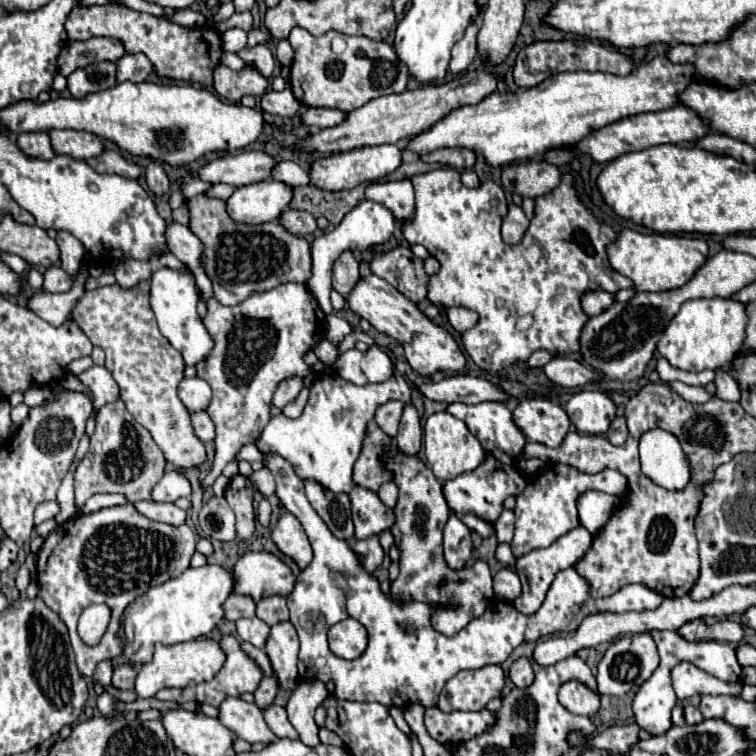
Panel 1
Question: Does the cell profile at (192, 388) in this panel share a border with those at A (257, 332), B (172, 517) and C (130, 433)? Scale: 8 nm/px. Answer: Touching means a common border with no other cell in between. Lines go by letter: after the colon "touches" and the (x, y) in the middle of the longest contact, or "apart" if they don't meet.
A: touches (210, 388)
B: apart
C: apart

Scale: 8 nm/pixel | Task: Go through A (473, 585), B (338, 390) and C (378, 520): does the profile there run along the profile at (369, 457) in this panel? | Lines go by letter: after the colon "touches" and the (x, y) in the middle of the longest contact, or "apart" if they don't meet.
A: touches (390, 468)
B: touches (359, 454)
C: touches (367, 488)

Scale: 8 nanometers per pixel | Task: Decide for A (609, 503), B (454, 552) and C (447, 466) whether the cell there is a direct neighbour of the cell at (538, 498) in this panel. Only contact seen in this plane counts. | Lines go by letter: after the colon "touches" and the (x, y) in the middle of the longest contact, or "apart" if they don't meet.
A: touches (580, 495)
B: apart
C: apart

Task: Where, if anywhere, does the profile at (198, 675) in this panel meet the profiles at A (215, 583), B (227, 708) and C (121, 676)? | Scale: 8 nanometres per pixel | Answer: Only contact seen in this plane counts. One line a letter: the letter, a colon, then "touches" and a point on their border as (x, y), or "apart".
A: touches (169, 645)
B: apart
C: touches (135, 677)

